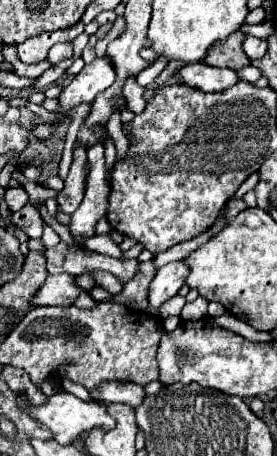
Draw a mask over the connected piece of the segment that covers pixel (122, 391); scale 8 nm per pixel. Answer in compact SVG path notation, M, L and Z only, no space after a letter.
M102 382L100 388L90 392L90 398L102 404L128 404L132 408L140 406L144 400L144 388L138 384L130 384L130 382Z

